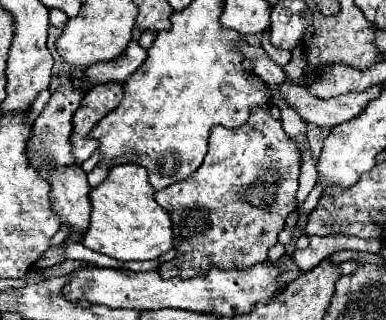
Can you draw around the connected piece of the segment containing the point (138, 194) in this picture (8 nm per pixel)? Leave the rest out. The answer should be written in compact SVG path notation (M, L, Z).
M126 163L110 169L108 179L90 191L90 203L90 227L82 237L84 247L118 261L158 259L162 253L174 249L176 239L172 233L172 221L166 209L156 203L144 167Z

